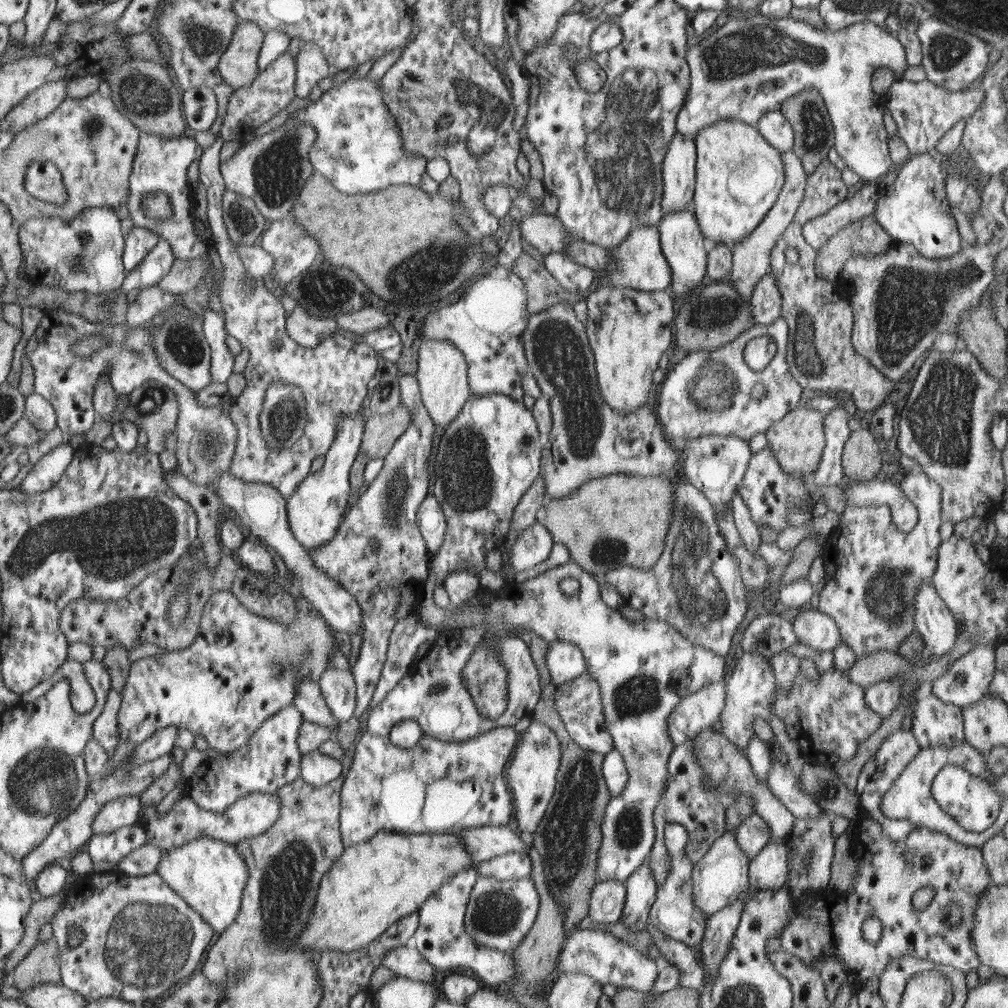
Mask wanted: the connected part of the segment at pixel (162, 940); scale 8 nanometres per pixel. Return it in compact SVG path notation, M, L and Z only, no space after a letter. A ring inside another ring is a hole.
M120 868L83 876L71 887L65 907L54 914L51 923L60 952L61 984L78 992L88 1002L112 997L144 1006L155 1003L171 993L172 988L180 989L180 984L196 970L214 938L212 925L194 912L162 877L131 877ZM72 925L84 931L83 943L74 948L65 942L65 933Z

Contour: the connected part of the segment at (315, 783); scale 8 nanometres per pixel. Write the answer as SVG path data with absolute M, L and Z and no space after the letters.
M315 752L302 758L300 777L313 787L318 787L338 779L342 770L344 768L339 759Z

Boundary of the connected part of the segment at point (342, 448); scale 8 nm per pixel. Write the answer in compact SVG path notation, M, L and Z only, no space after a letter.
M348 413L338 417L338 434L333 446L326 452L325 463L320 470L310 473L308 478L298 484L294 495L286 500L287 517L290 530L296 540L306 548L320 548L328 544L344 520L344 512L350 494L350 467L361 452L361 440L365 432L364 414Z

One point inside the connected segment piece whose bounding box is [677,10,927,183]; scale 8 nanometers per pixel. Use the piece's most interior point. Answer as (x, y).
(793, 56)

